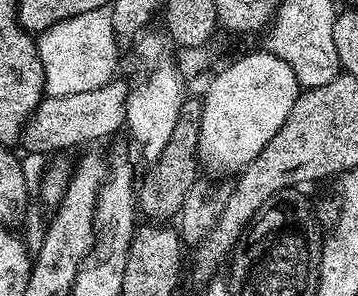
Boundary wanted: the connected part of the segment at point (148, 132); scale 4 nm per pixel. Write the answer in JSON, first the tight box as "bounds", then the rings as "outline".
{"bounds":[124,34,185,163],"outline":[[[162,34],[146,35],[139,39],[144,38],[139,43],[139,55],[151,66],[151,71],[145,72],[142,80],[128,92],[124,122],[132,141],[140,147],[145,162],[152,163],[159,159],[165,145],[179,129],[176,123],[185,98],[185,81],[173,62],[168,40]]]}

